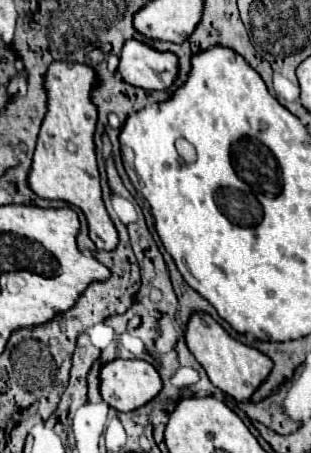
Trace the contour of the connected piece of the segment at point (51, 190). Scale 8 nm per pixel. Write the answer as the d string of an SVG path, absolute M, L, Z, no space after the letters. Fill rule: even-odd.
M53 60L49 64L43 78L43 86L47 92L47 114L39 130L27 184L41 198L65 200L81 208L89 224L89 238L95 242L95 246L99 250L113 250L117 246L117 230L101 200L99 170L93 144L93 132L97 122L97 108L89 102L89 90L93 86L93 80L95 72L85 64L63 60ZM69 142L77 146L75 152L69 152Z

